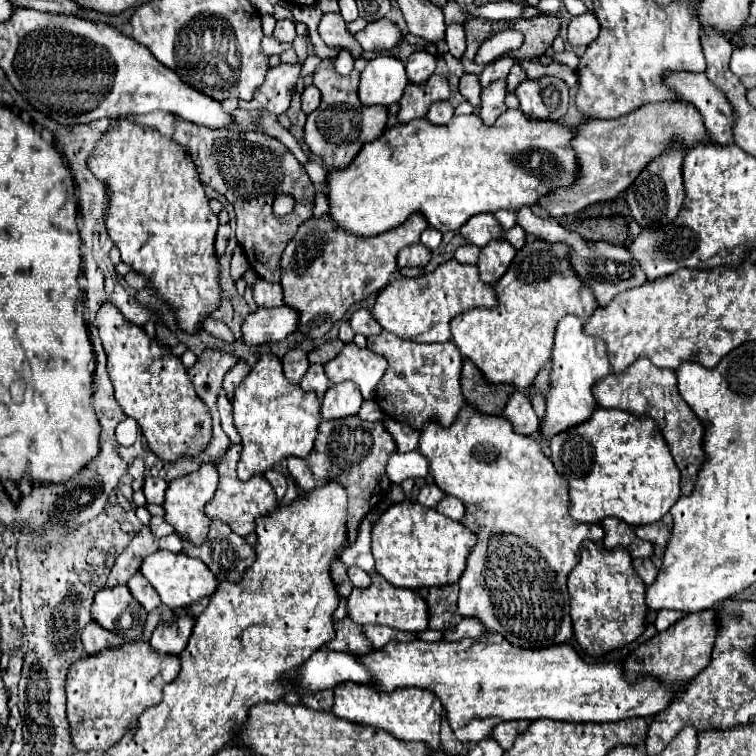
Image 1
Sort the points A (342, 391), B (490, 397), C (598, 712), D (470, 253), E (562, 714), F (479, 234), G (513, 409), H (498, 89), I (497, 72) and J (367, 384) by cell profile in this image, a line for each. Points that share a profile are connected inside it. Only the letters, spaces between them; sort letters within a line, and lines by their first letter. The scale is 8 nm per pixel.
A
B
C E
D
F
G
H
I
J

